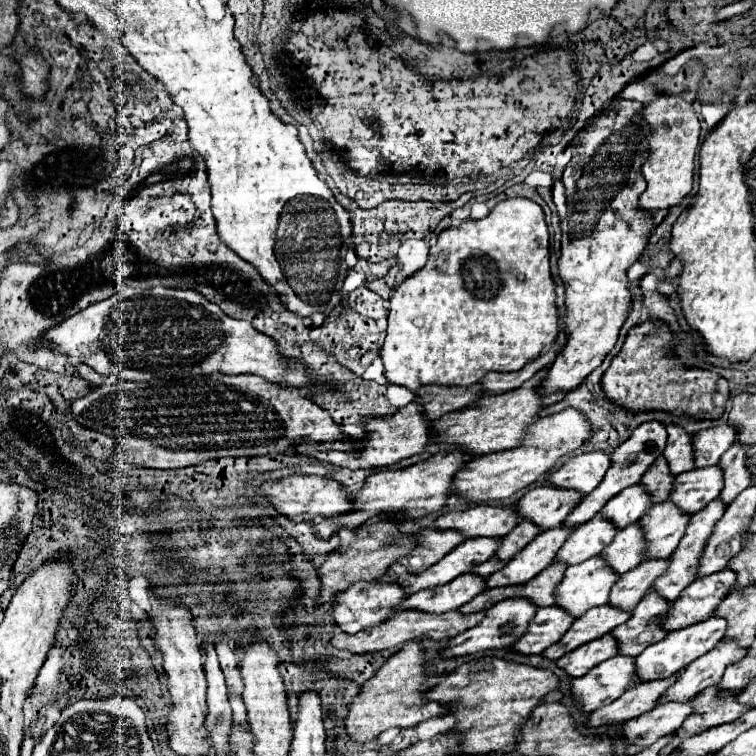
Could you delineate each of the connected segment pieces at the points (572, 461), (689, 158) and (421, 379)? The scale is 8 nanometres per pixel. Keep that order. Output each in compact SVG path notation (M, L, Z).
M587 452L569 458L553 474L547 476L547 484L565 490L577 490L579 494L589 494L597 488L605 470L609 468L607 452Z
M659 96L653 102L643 104L641 116L651 126L649 132L649 156L641 166L641 174L647 182L645 192L639 198L639 208L651 214L659 214L661 210L669 210L691 192L693 188L693 168L695 168L695 152L699 148L699 118L689 102L679 96Z
M507 198L501 204L497 204L491 214L483 220L463 220L459 226L451 226L445 232L439 234L437 244L431 246L427 264L409 276L401 286L393 292L389 306L389 326L385 344L381 350L381 360L385 364L385 376L391 384L405 386L411 392L415 392L419 386L427 384L439 384L439 386L471 386L485 376L485 372L517 372L531 360L535 360L539 354L543 354L557 338L559 334L559 316L555 308L555 282L551 278L549 270L549 232L545 224L545 216L539 204L527 198Z

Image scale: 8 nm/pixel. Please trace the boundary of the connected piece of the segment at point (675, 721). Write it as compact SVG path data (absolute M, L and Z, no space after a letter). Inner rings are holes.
M691 700L689 702L667 702L661 706L655 706L651 712L641 714L639 718L633 718L623 724L621 736L627 744L635 746L651 746L661 736L667 736L675 732L683 720L691 714Z

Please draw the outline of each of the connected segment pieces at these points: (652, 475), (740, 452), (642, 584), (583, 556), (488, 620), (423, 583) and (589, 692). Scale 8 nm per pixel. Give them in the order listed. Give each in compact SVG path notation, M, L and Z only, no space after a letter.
M659 456L651 466L649 470L641 476L641 484L645 486L645 490L651 494L653 498L653 504L657 502L665 502L669 500L669 494L671 494L671 488L673 488L673 480L675 476L669 472L669 466L665 462L663 456Z
M733 444L719 460L721 470L725 470L725 490L721 490L721 502L729 506L733 498L737 498L749 484L751 484L751 474L745 466L745 446Z
M645 560L627 574L621 574L613 584L607 604L617 606L625 612L633 610L637 602L649 592L653 580L665 572L665 568L667 560Z
M597 514L595 518L577 526L577 530L569 534L565 544L559 548L555 562L561 562L565 566L581 564L597 556L603 548L607 548L615 538L615 534L617 534L617 528L605 522L601 514Z
M513 598L513 600L503 600L495 606L491 606L485 612L485 618L475 626L469 628L467 632L451 638L445 648L439 652L439 656L443 660L447 658L459 658L459 656L467 656L467 654L475 654L475 652L483 652L483 650L491 650L491 648L507 648L513 640L521 638L531 622L531 618L535 616L537 606L533 606L529 600L525 598Z
M471 538L453 548L449 554L445 554L437 564L433 564L429 570L421 574L407 574L405 578L397 578L395 582L403 586L405 594L415 594L419 590L435 588L449 584L461 574L467 574L473 566L483 564L493 556L493 552L499 546L499 538Z
M613 656L597 664L589 674L573 678L569 690L575 702L581 706L581 712L589 714L615 698L619 698L627 688L635 684L635 662L633 658Z

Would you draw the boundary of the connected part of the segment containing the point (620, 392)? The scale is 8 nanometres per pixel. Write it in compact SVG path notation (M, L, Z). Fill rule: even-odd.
M647 320L629 330L619 354L611 360L611 366L601 378L601 388L611 402L625 406L625 410L653 412L663 410L673 416L687 414L693 420L717 420L729 400L727 380L719 374L699 368L683 368L677 358L667 356L673 334L659 320Z

